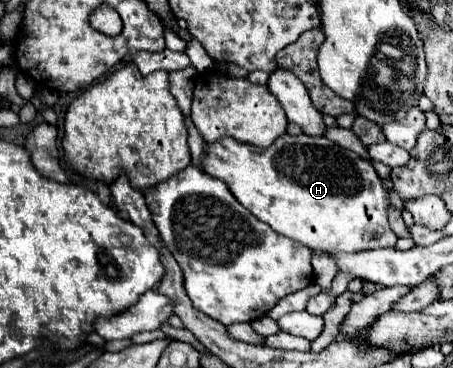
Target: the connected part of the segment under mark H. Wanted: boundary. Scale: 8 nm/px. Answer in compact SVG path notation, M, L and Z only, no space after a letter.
M284 133L268 149L222 137L206 143L200 165L210 177L222 179L260 221L314 251L354 253L396 245L386 215L388 199L378 173L370 161L326 137Z

